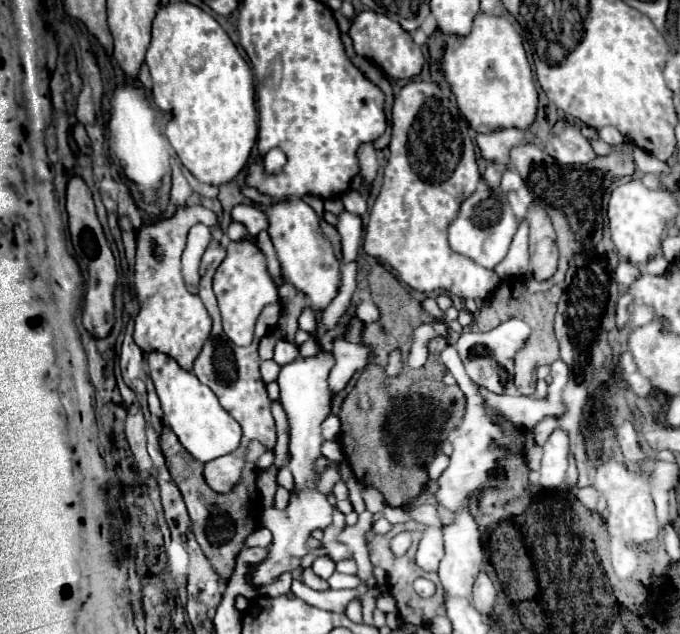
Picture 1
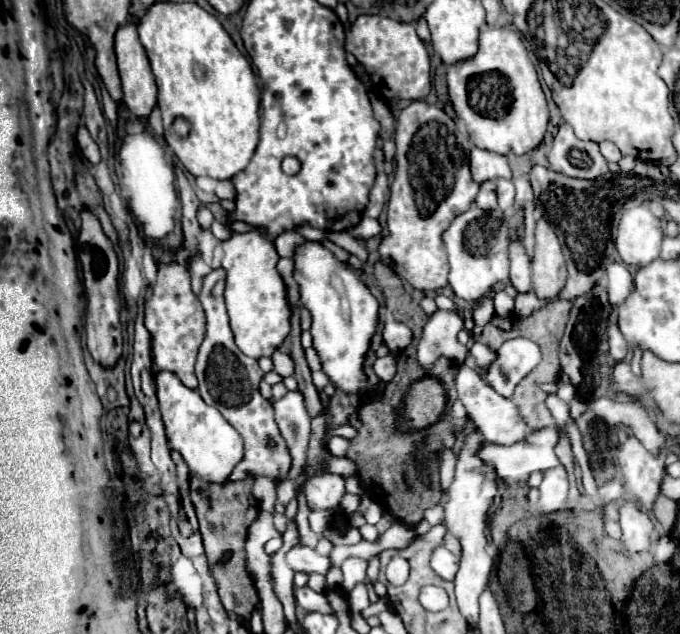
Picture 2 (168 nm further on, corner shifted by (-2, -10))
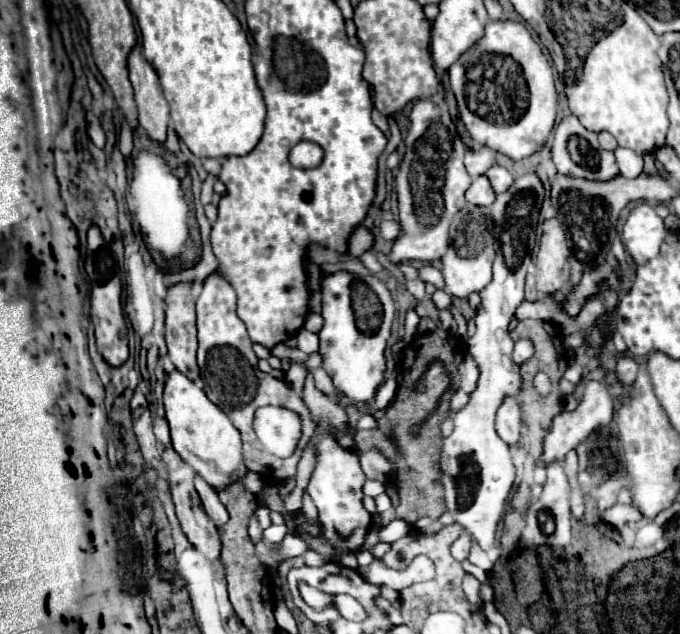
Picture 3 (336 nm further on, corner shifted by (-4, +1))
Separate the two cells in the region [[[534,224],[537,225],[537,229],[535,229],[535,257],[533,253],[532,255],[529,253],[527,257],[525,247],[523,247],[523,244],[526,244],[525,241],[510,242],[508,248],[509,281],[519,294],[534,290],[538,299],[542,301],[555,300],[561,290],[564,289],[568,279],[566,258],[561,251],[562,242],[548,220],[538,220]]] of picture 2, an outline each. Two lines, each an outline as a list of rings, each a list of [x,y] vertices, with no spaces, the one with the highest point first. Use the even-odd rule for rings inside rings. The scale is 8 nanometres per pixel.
[[[538,220],[534,224],[537,225],[537,229],[535,229],[535,257],[532,253],[530,262],[532,290],[534,290],[538,299],[542,301],[555,300],[561,290],[564,289],[568,279],[566,258],[561,251],[562,242],[548,220]]]
[[[522,240],[510,242],[508,248],[510,259],[509,281],[519,294],[532,291],[531,255],[529,253],[527,257],[523,244],[526,243]]]

